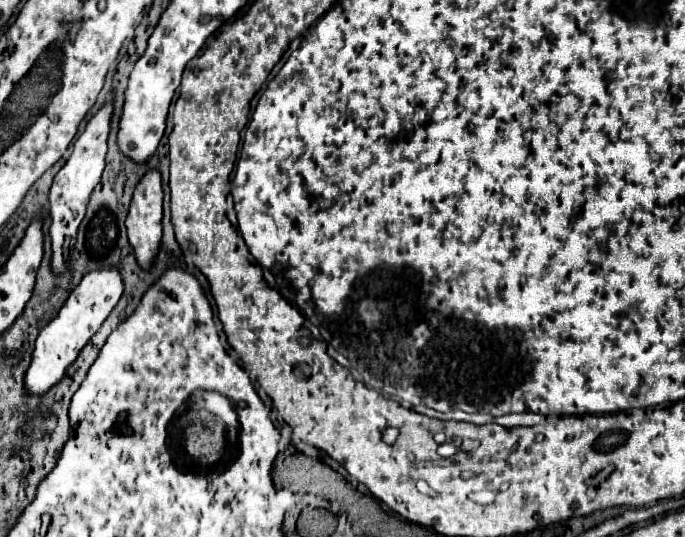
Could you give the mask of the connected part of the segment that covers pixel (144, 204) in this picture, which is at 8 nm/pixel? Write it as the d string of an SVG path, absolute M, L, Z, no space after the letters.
M158 170L146 172L136 184L126 228L138 264L150 268L162 238L162 182Z

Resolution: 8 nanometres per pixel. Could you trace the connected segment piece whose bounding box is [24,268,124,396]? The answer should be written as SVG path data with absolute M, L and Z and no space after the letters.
M102 268L102 270L92 270L82 276L80 284L70 292L68 300L60 308L54 320L50 320L38 334L36 338L36 348L32 354L32 364L26 372L26 390L28 394L38 394L42 396L50 386L62 380L66 374L66 368L74 358L78 358L78 352L82 346L98 332L100 324L104 318L112 312L112 308L118 304L122 296L124 284L122 276L116 268Z

